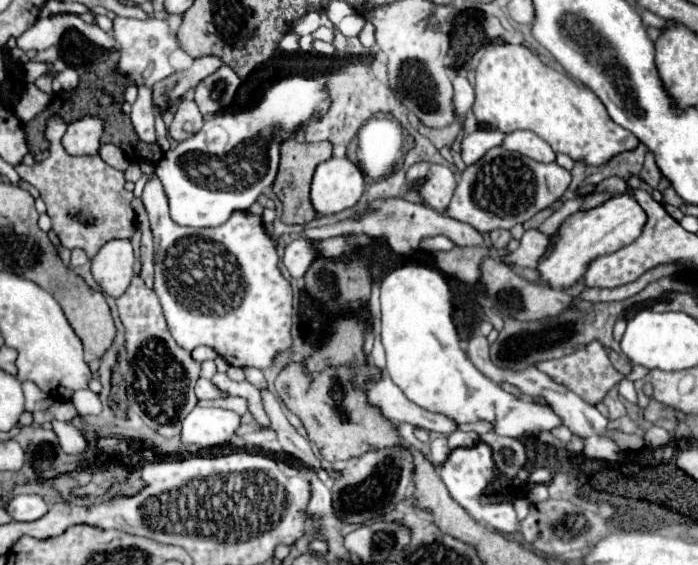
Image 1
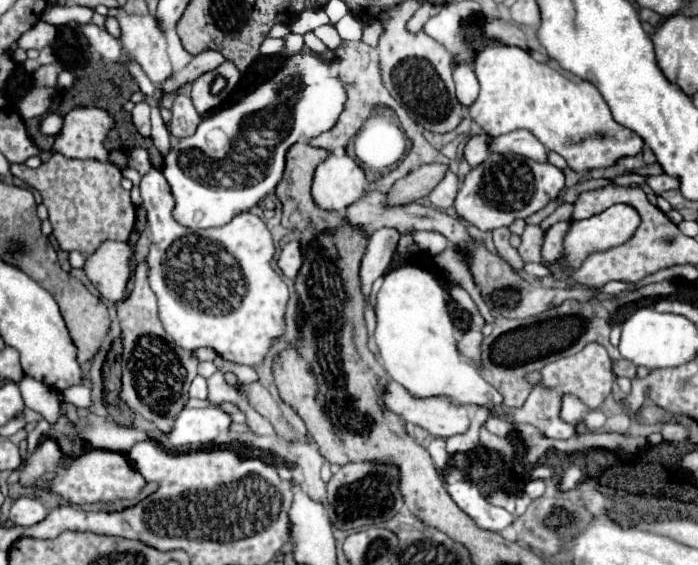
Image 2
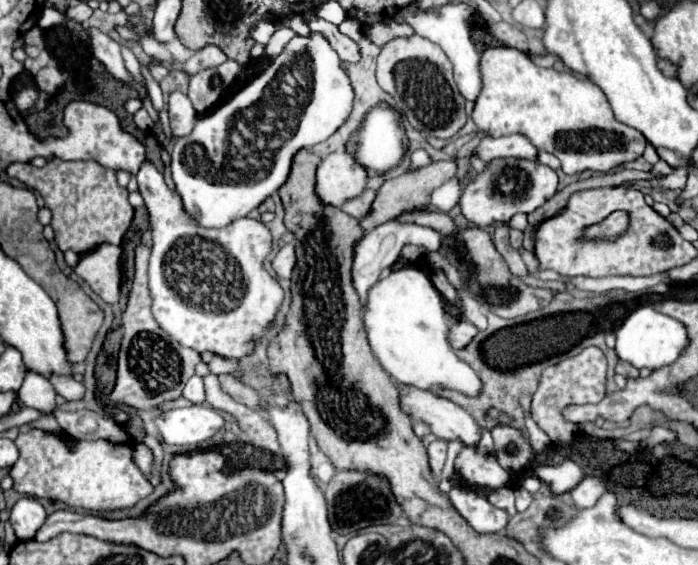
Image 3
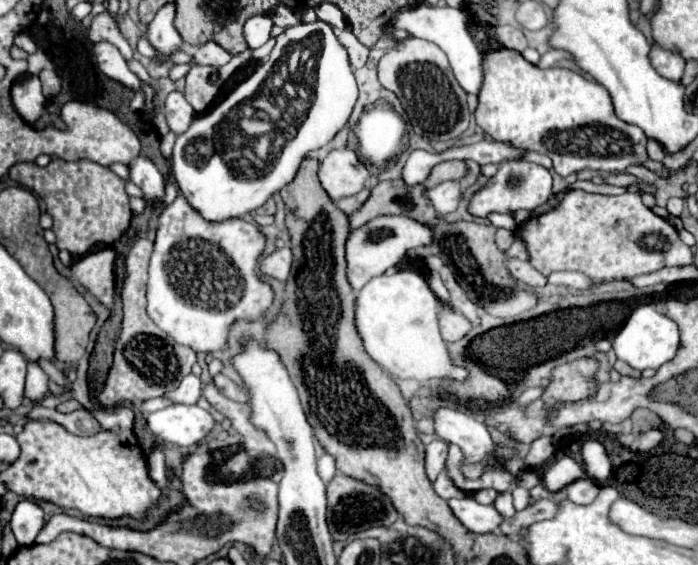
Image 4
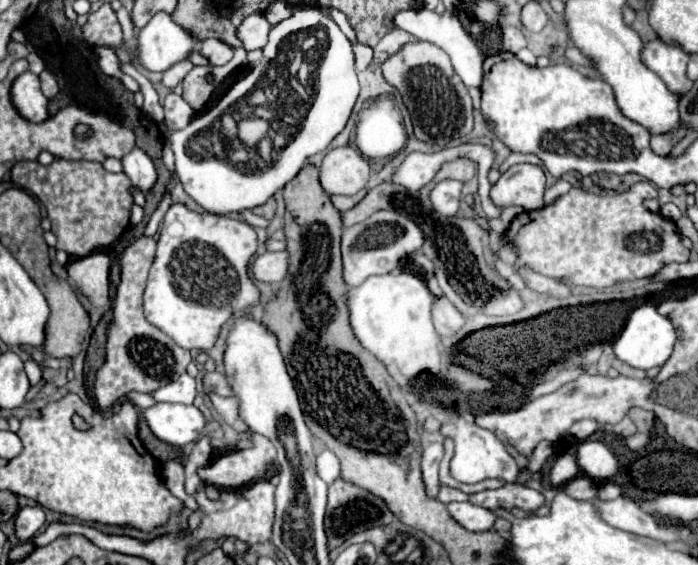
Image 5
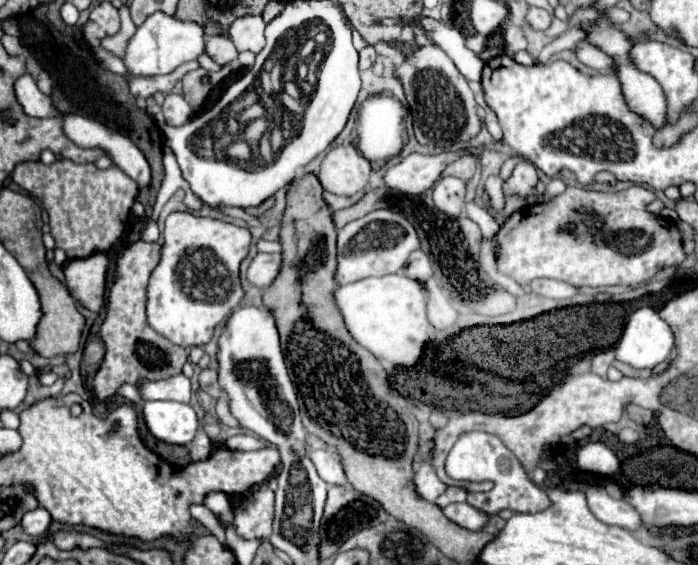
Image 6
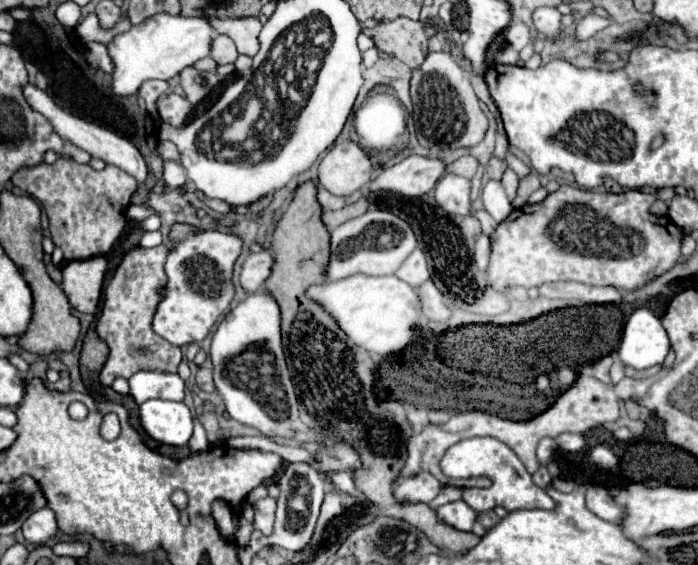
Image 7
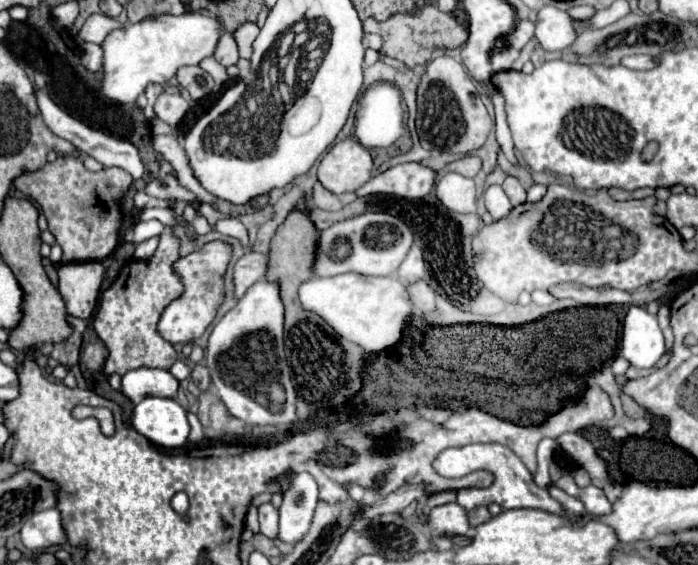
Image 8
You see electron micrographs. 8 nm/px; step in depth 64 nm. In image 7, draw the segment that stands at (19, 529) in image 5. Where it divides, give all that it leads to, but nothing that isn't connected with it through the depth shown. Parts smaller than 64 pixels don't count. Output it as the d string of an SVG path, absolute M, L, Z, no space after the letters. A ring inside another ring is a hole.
M42 508L40 512L34 512L32 516L28 516L28 520L22 526L22 534L26 538L28 544L34 546L42 546L48 540L52 540L58 532L58 524L56 524L56 516L50 508Z

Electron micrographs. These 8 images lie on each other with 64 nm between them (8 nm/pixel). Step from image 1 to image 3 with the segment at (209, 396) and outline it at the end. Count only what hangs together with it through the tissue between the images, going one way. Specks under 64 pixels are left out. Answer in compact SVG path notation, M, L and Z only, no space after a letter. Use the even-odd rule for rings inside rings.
M194 374L194 376L186 382L186 386L184 386L184 390L182 390L182 398L190 400L192 404L202 404L202 402L204 402L204 384L202 384L202 378L200 378L200 376Z

